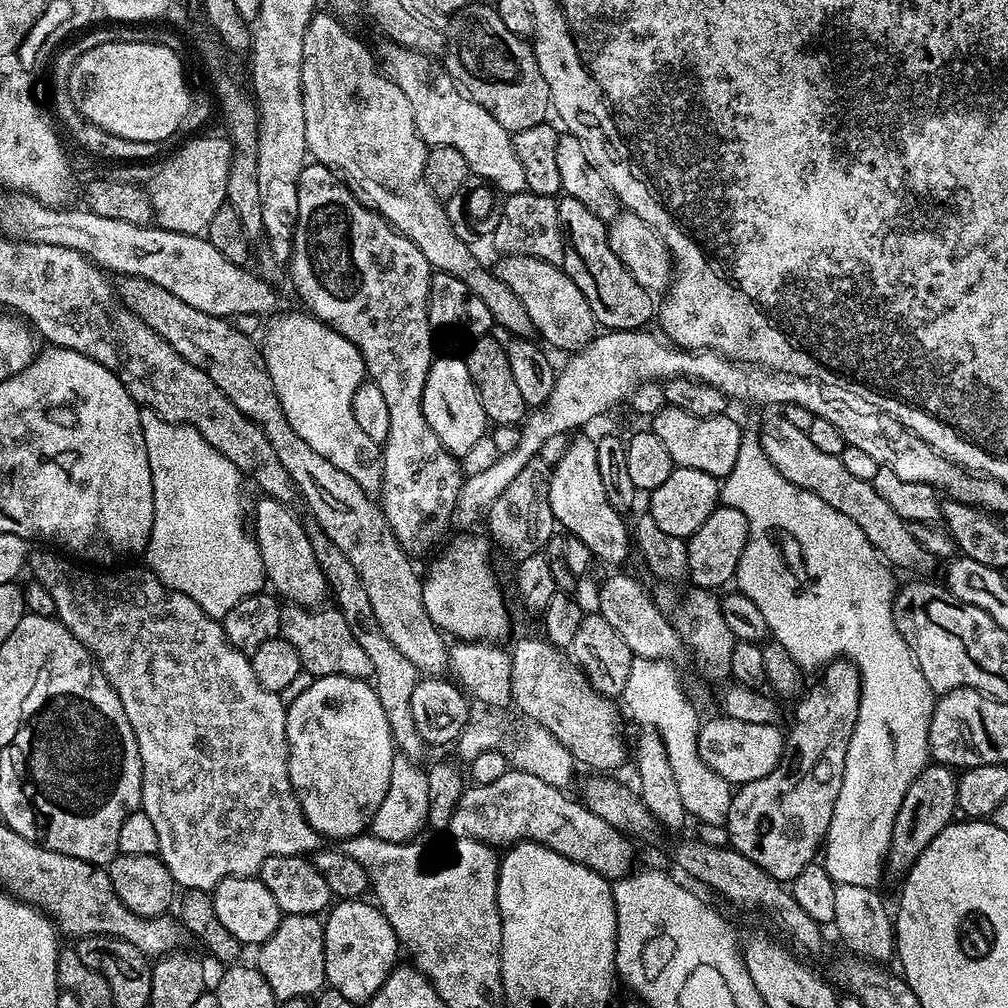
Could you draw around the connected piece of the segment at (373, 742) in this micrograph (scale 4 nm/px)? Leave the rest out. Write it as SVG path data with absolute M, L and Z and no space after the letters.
M318 676L313 684L299 694L292 704L287 705L286 714L286 738L288 739L288 777L292 783L292 789L296 791L298 802L314 830L321 837L330 839L332 842L347 840L350 836L359 836L369 827L376 808L381 806L386 798L387 790L390 789L392 763L398 757L395 744L392 743L392 731L390 722L386 722L386 710L382 710L382 702L378 702L378 694L375 687L368 680L359 680L349 676Z

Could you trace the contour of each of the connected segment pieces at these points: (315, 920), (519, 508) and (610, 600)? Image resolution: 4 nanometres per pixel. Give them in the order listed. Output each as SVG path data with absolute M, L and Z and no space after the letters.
M294 914L293 916L284 916L278 930L274 930L274 934L270 934L270 938L265 944L259 945L258 952L260 952L260 957L254 960L255 967L260 969L262 978L266 980L266 986L273 991L277 1001L312 998L325 987L324 925L319 915Z
M541 458L527 462L514 482L510 483L490 506L486 525L488 524L489 530L492 531L493 538L513 556L513 561L525 560L535 552L547 549L552 531L557 531L558 525L550 510L551 477L551 467Z
M626 574L610 577L598 594L596 608L600 615L606 618L606 622L620 634L635 657L672 662L675 661L674 658L685 655L684 642L673 627L671 619L665 611L663 614L647 590L636 579Z

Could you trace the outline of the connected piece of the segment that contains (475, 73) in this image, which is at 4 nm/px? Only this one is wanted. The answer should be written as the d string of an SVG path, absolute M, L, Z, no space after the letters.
M473 2L470 6L460 8L451 13L446 24L446 51L442 56L442 63L448 73L456 79L456 83L472 97L474 102L482 106L509 134L528 130L530 126L538 126L549 119L552 99L550 90L546 86L546 78L542 78L542 70L536 61L535 47L518 34L510 34L506 30L502 18L498 18L495 7L491 3L480 4Z

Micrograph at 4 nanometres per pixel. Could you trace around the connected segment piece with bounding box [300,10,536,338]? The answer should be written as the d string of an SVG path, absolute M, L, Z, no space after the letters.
M317 11L302 38L300 85L311 159L335 169L356 195L356 201L410 238L433 270L466 282L470 291L486 302L486 310L490 310L499 327L501 324L516 338L535 337L536 327L518 294L476 261L475 254L468 249L469 241L452 232L447 207L430 190L424 177L429 145L418 134L410 98L402 94L391 75L381 71L363 42L351 36L339 24L341 21L332 16Z

